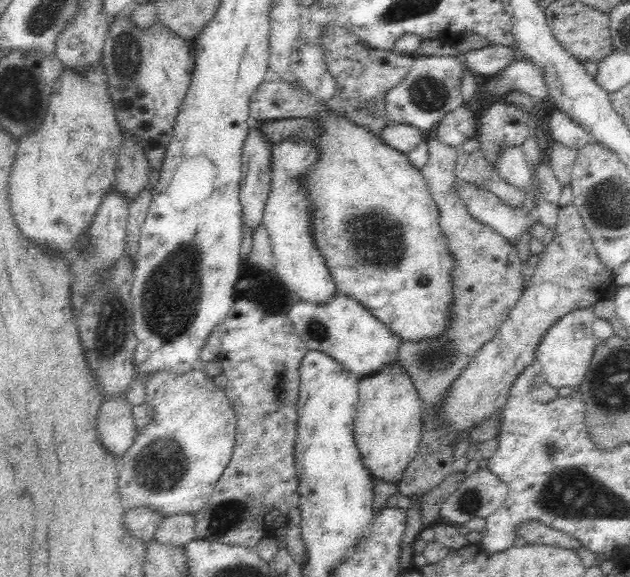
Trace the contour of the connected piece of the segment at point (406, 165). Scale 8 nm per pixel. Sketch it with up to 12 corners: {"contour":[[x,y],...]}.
{"contour":[[324,111],[306,176],[337,290],[447,329],[455,258],[406,153]]}

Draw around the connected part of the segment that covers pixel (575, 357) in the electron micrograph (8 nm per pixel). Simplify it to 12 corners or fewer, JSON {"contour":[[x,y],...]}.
{"contour":[[594,306],[562,316],[534,352],[550,386],[582,385],[599,343]]}

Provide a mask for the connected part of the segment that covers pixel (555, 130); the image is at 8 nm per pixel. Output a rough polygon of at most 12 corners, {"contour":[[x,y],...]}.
{"contour":[[565,112],[550,114],[549,138],[580,150],[591,134]]}

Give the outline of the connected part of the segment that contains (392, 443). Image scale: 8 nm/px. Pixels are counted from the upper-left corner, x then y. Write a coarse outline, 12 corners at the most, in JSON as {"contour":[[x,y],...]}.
{"contour":[[397,361],[359,379],[354,440],[371,476],[402,480],[423,402]]}

